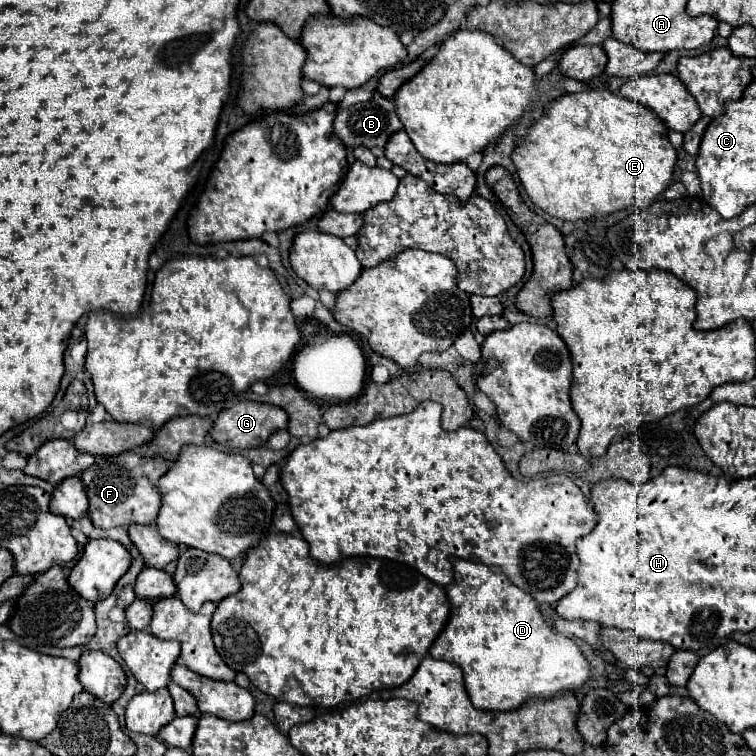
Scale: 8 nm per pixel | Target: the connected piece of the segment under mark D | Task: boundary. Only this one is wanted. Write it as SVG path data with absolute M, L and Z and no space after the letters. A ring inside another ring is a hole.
M451 559L451 563L455 569L455 581L445 587L449 599L449 619L429 649L429 655L433 659L457 663L463 669L467 693L477 709L511 711L531 697L553 697L559 691L577 691L589 679L589 663L577 643L551 631L529 593L513 585L503 573L489 571L483 563L467 559Z

